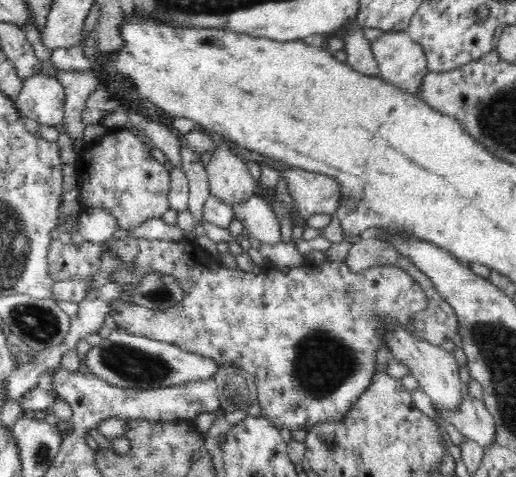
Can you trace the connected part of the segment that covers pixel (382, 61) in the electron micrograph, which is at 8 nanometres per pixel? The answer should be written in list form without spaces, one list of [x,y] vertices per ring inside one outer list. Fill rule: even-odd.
[[[383,31],[371,49],[383,80],[417,94],[428,73],[427,60],[423,48],[407,31]]]

